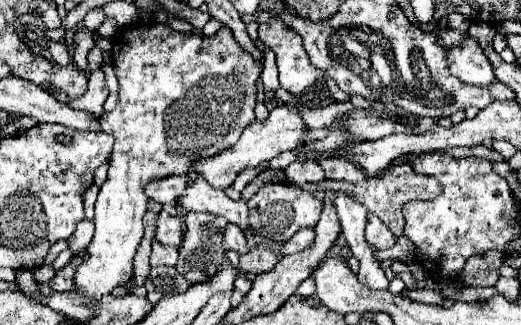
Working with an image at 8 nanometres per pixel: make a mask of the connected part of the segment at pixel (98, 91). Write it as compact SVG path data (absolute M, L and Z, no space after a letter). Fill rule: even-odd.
M96 69L96 71L90 71L88 91L78 99L68 99L66 105L72 109L88 111L94 117L100 117L106 97L108 97L108 89L106 89L106 81L104 81L104 73L102 73L102 69Z

